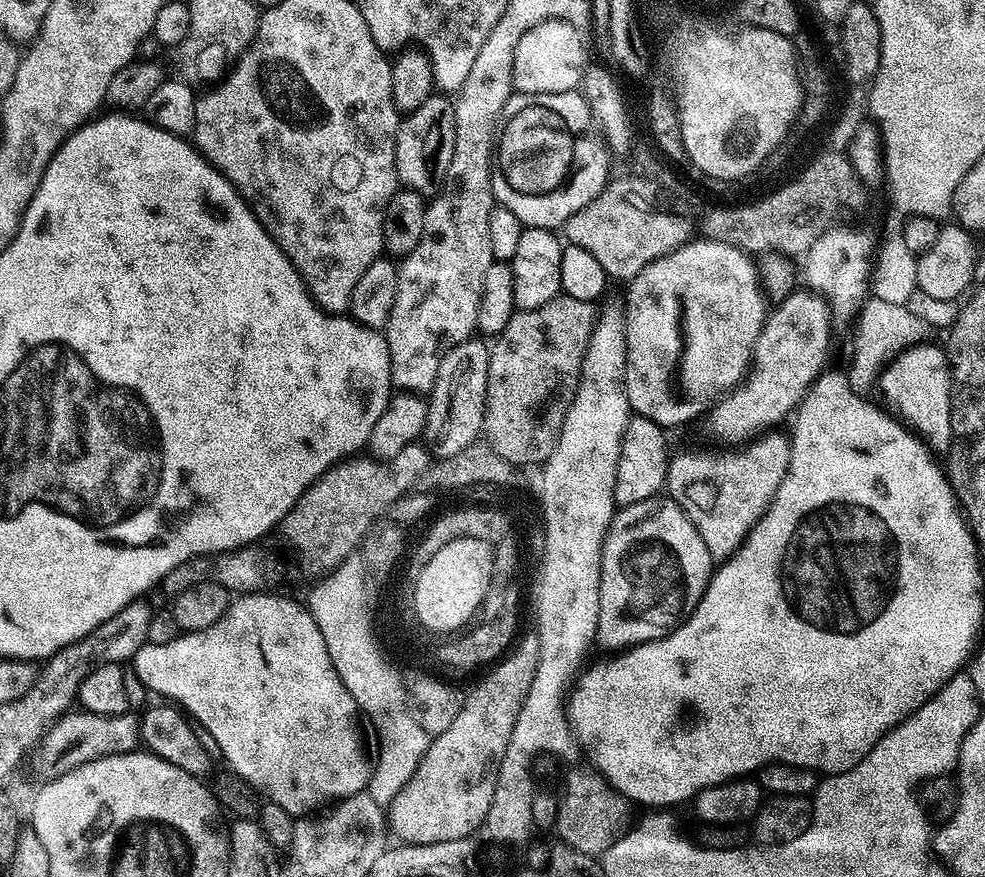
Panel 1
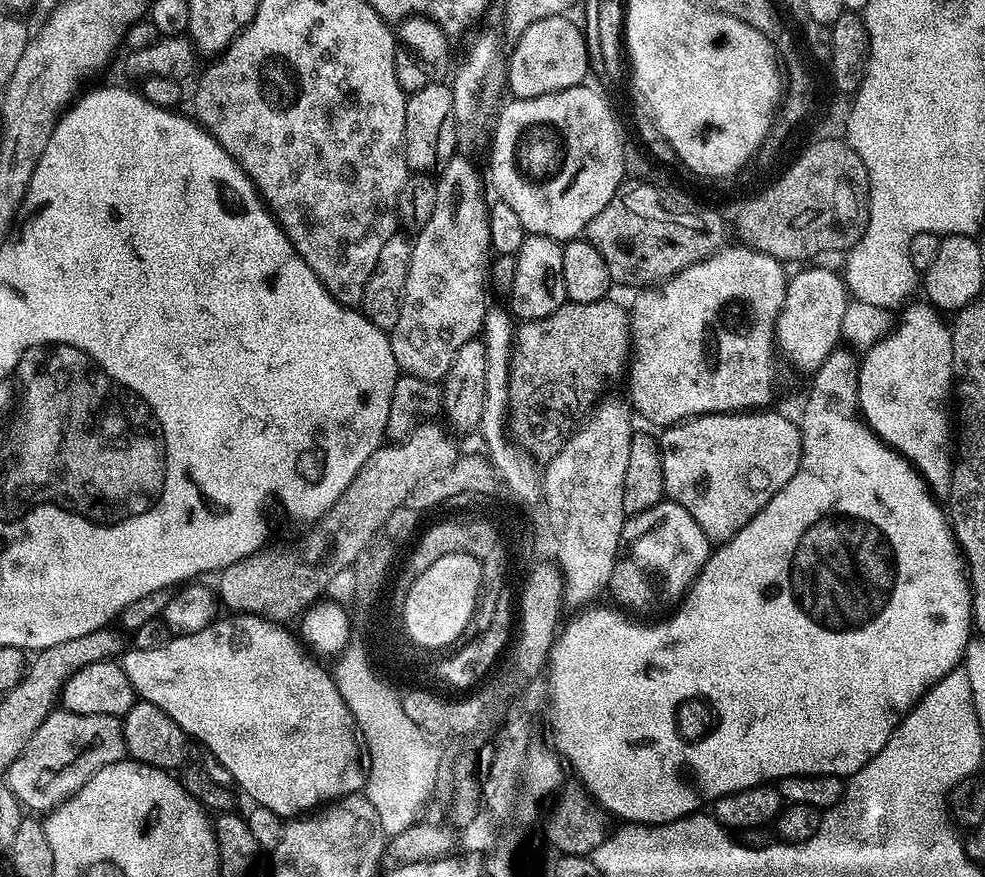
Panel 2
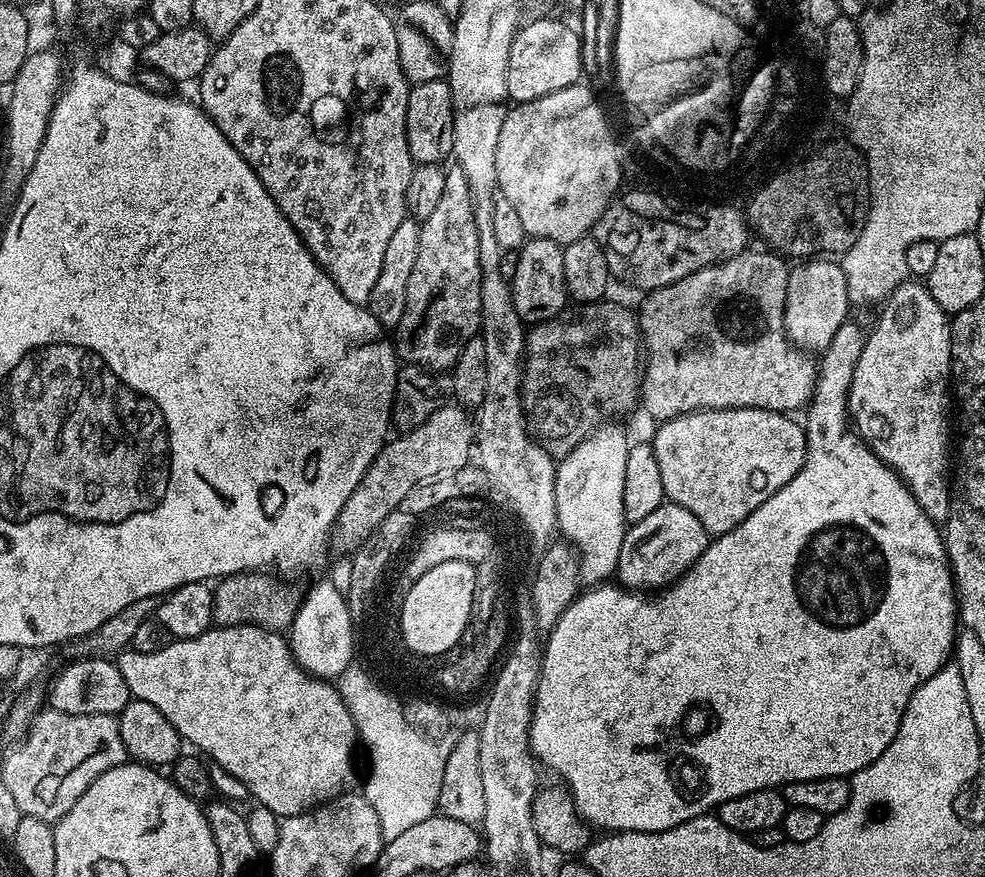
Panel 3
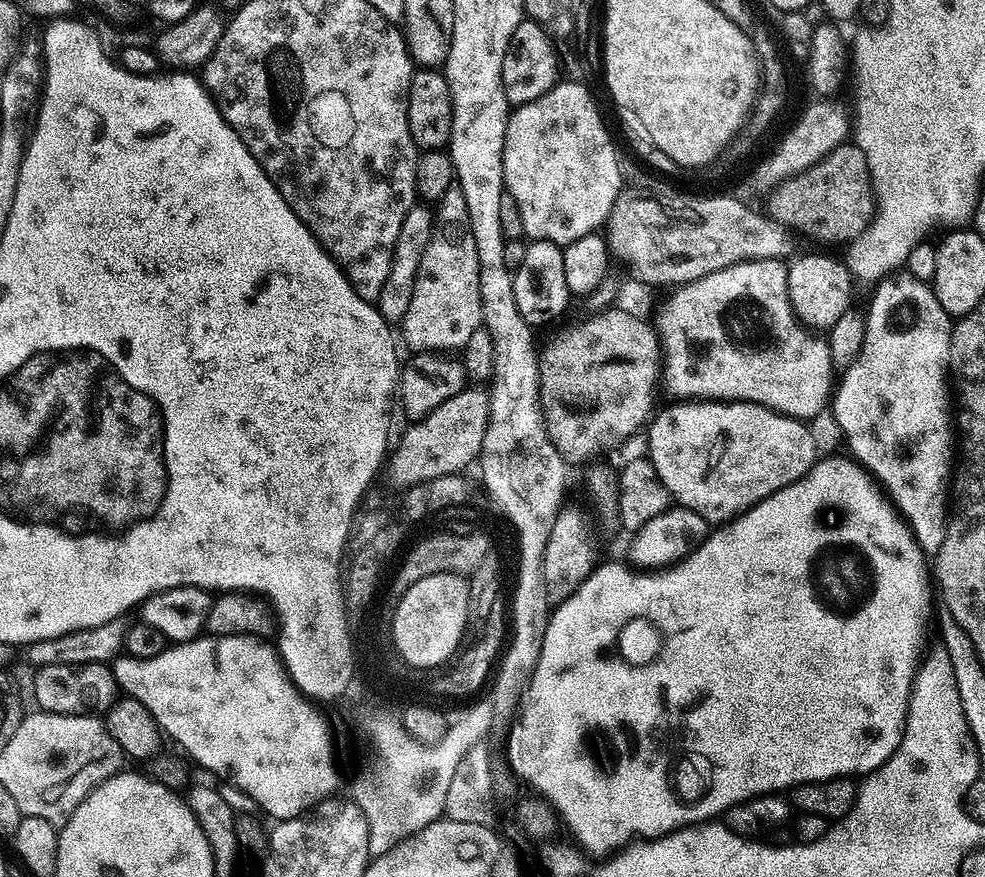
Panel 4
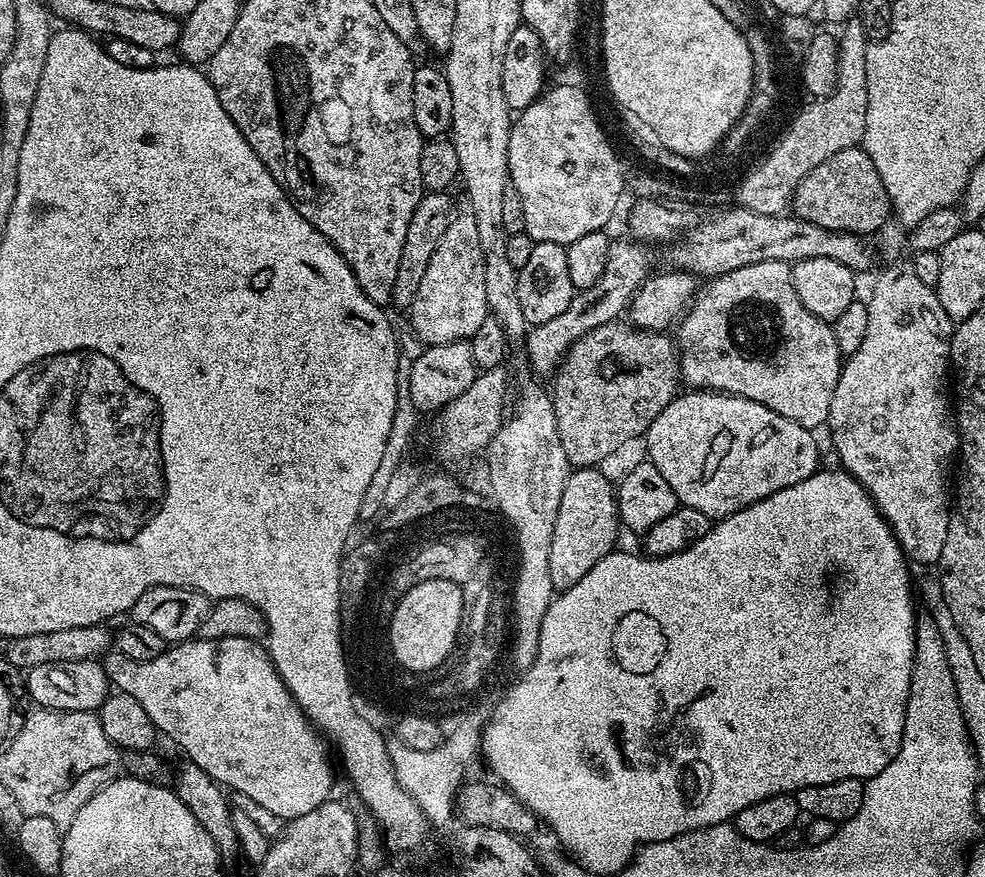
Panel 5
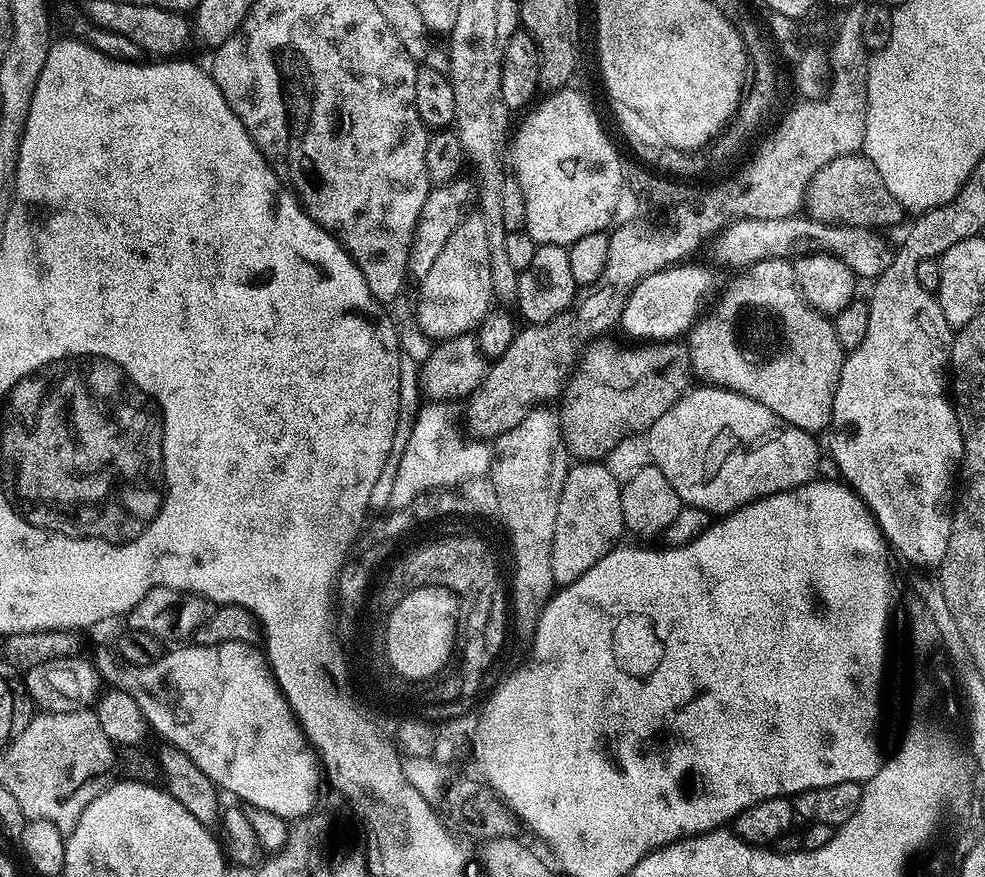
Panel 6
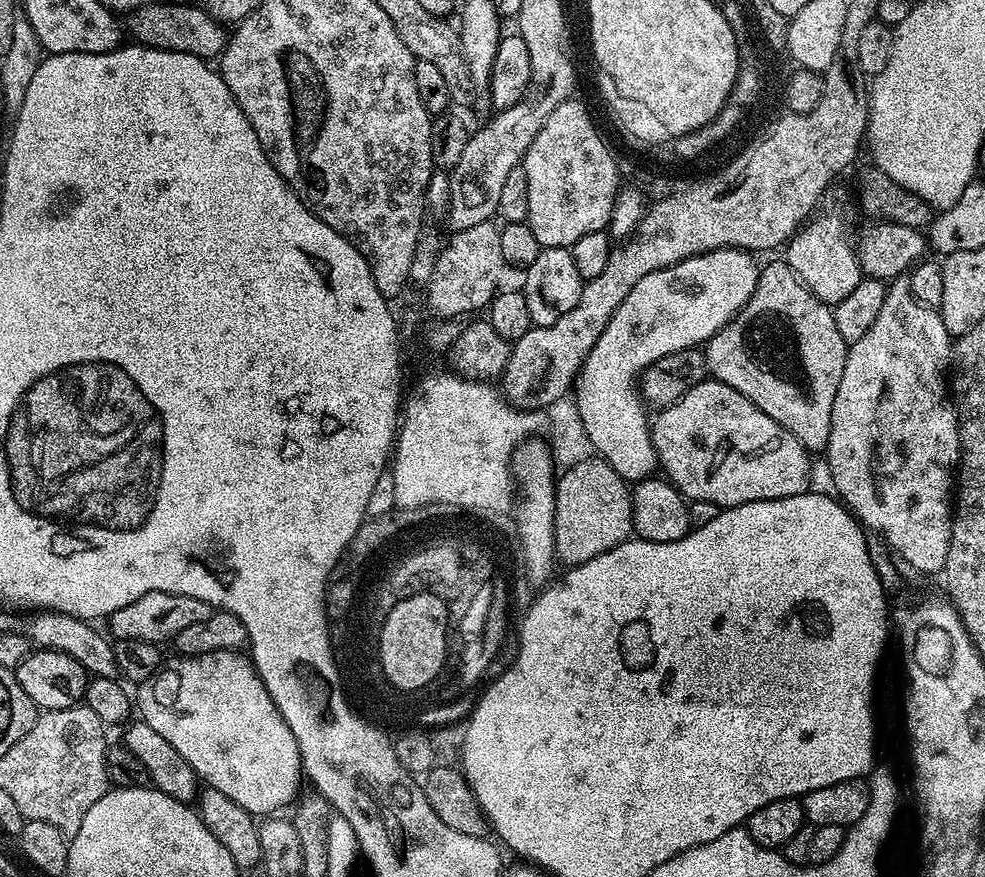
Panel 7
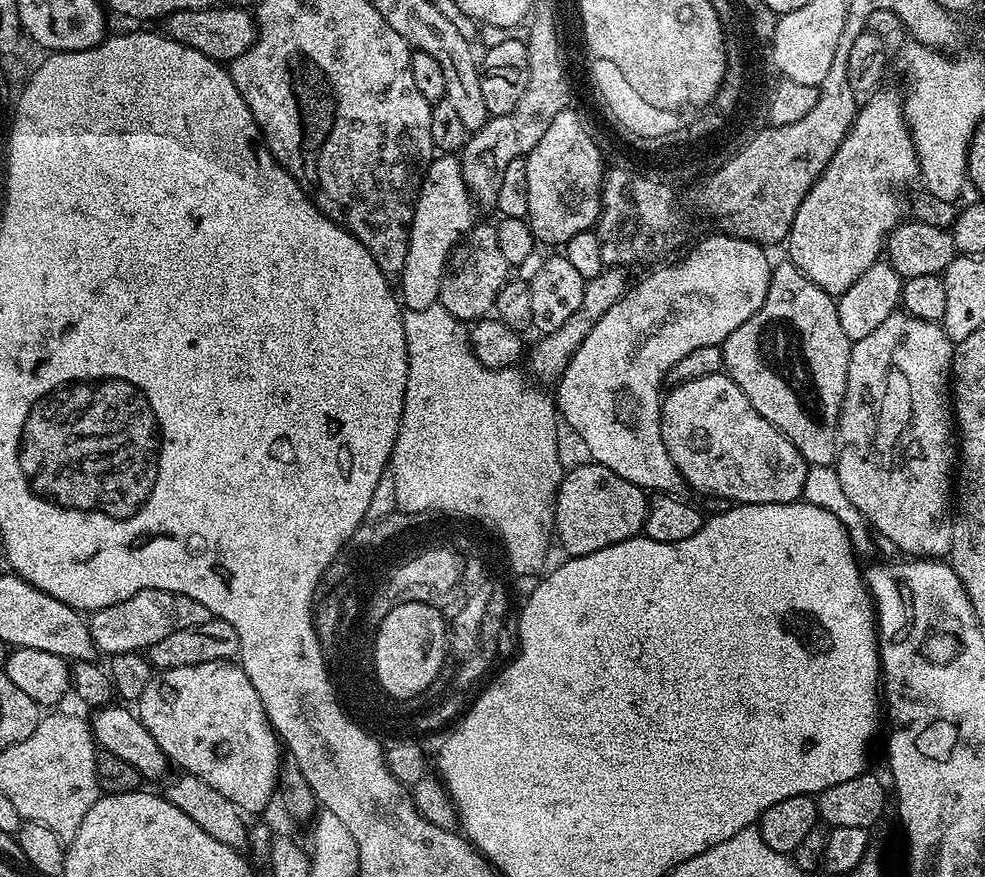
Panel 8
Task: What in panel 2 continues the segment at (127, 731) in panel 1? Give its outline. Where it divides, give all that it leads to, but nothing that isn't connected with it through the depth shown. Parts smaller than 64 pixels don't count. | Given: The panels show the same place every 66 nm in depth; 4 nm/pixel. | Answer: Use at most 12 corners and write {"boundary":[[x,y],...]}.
{"boundary":[[53,710],[7,768],[47,814],[125,756],[121,717]]}

